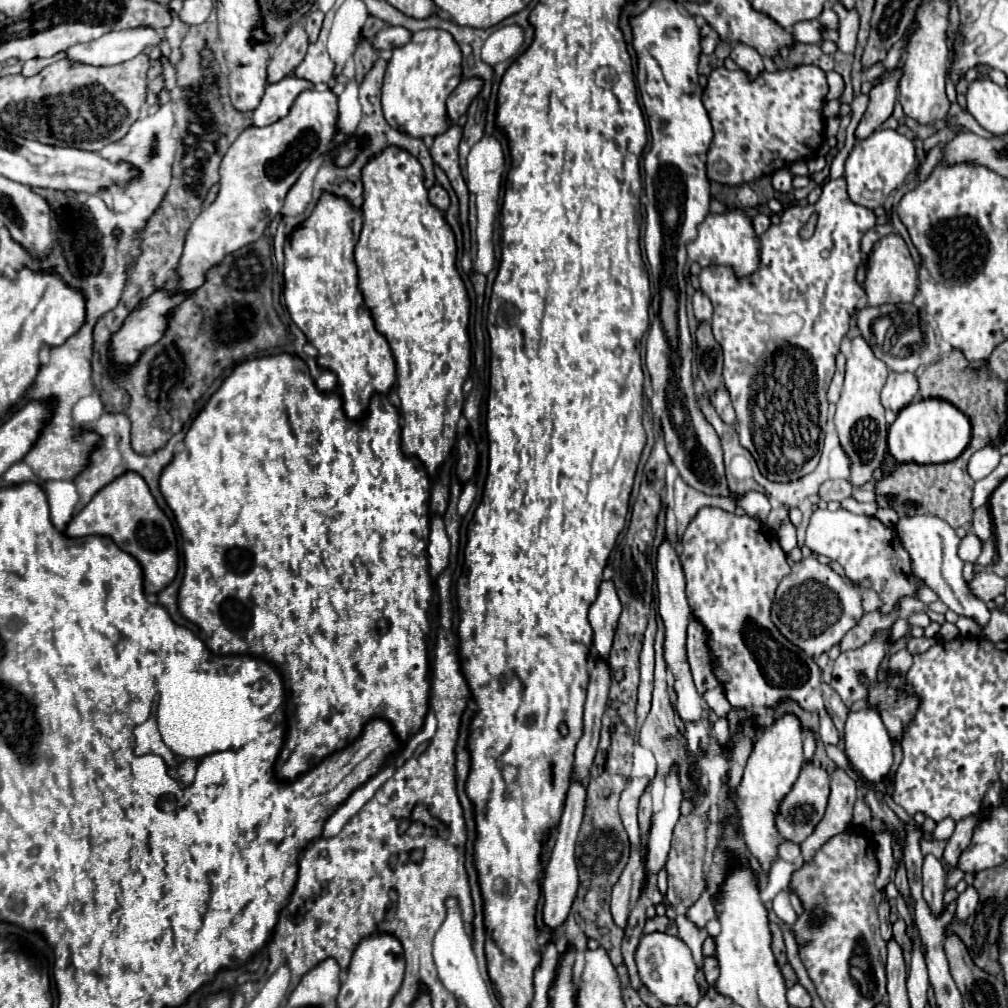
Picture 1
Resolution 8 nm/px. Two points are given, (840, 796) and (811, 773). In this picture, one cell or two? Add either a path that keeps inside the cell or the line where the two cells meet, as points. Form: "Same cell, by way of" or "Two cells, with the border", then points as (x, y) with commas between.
Two cells, with the border (800, 845), (814, 832), (814, 828), (824, 817), (831, 792), (831, 776), (829, 773)

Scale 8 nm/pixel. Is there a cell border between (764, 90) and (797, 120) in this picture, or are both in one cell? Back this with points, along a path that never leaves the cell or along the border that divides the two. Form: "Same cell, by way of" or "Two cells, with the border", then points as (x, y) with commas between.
Same cell, by way of (778, 99), (791, 119)

